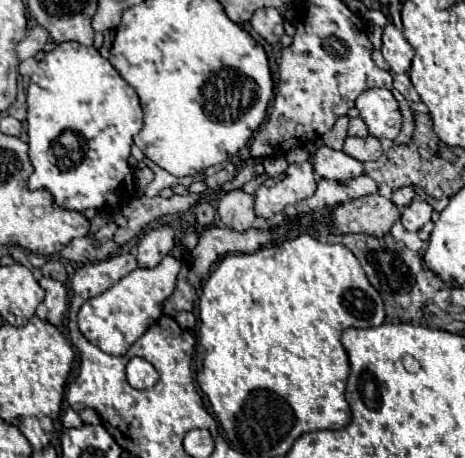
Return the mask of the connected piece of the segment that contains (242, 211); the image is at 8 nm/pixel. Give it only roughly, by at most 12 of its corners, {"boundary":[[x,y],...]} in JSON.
{"boundary":[[227,191],[217,201],[221,225],[247,231],[255,225],[255,195]]}

